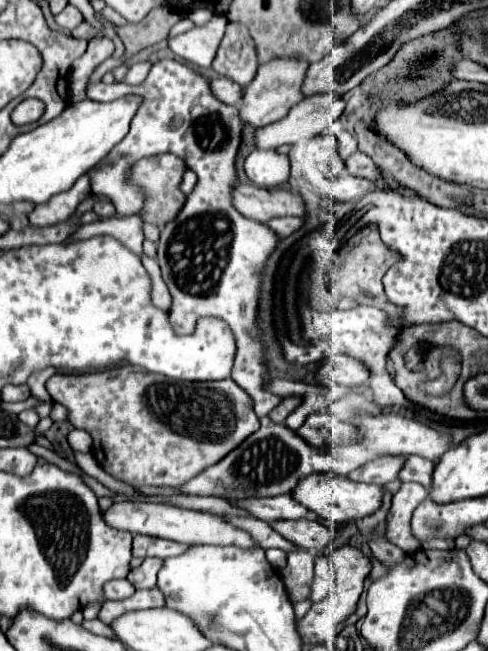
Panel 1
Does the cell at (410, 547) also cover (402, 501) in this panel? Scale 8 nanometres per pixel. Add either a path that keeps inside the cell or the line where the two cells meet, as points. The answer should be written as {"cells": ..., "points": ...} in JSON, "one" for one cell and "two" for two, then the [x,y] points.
{"cells":"one","points":[[400,525]]}

